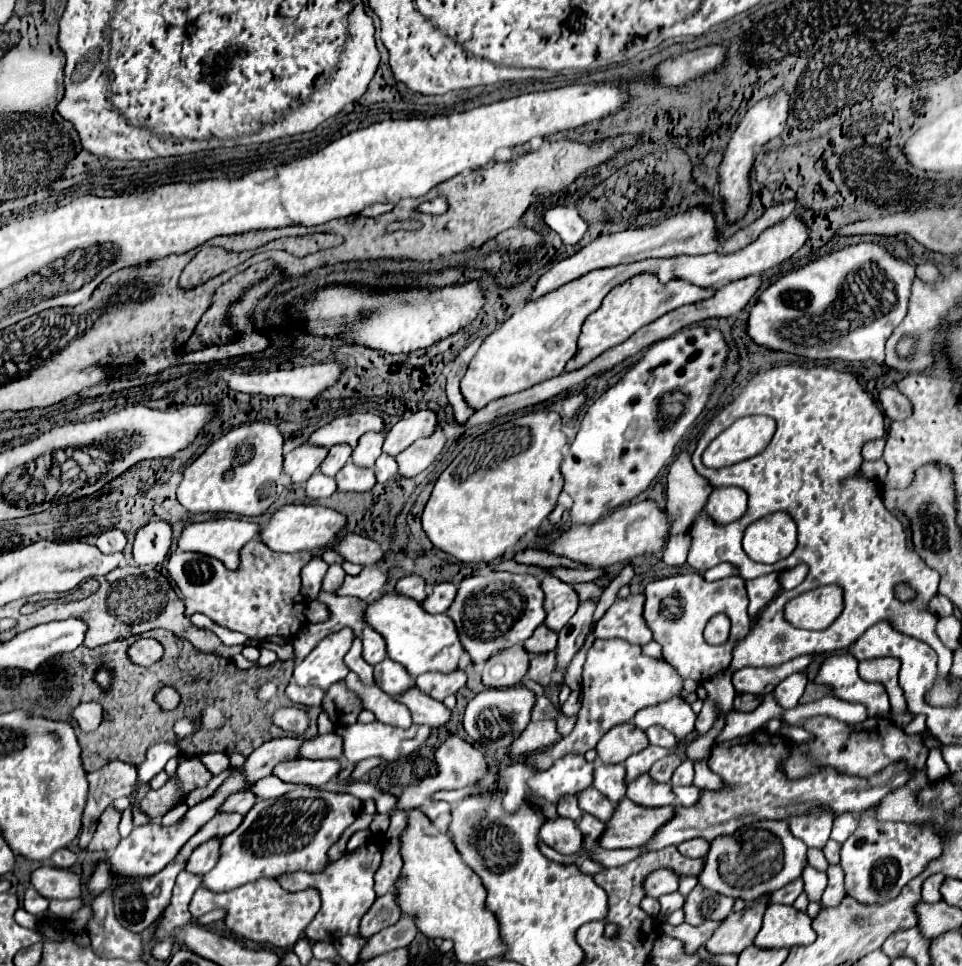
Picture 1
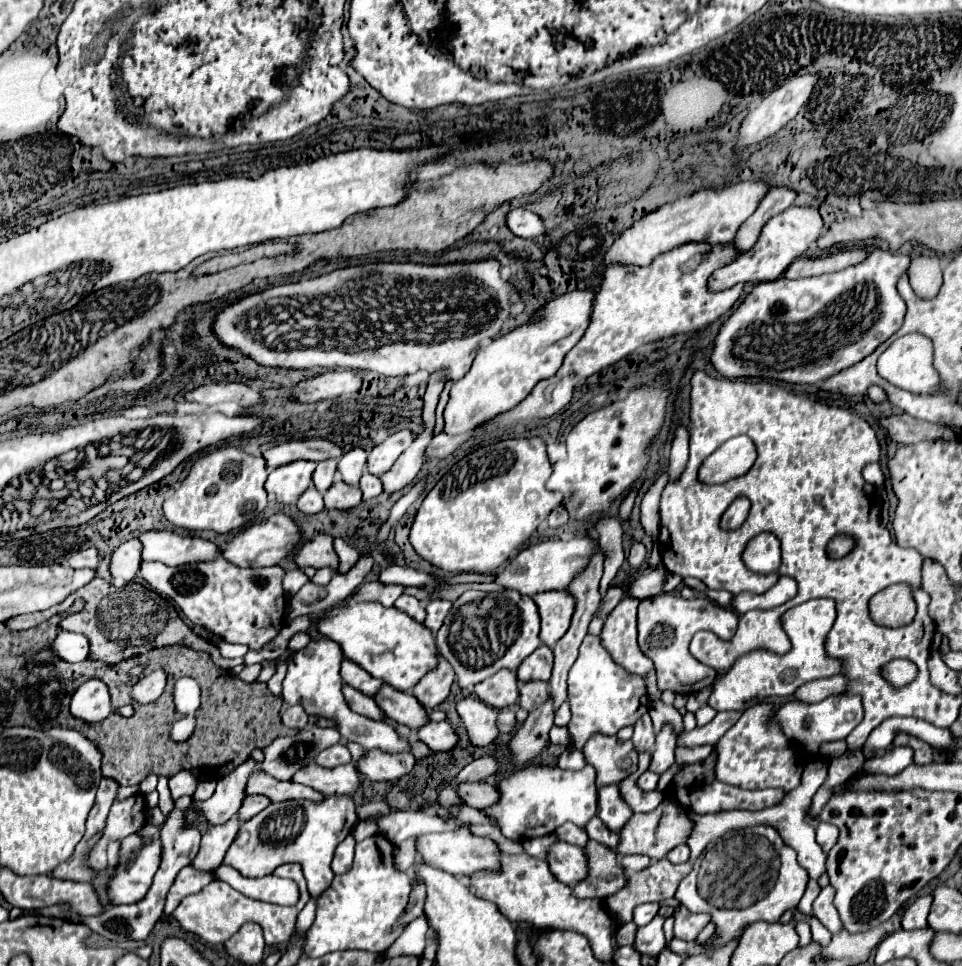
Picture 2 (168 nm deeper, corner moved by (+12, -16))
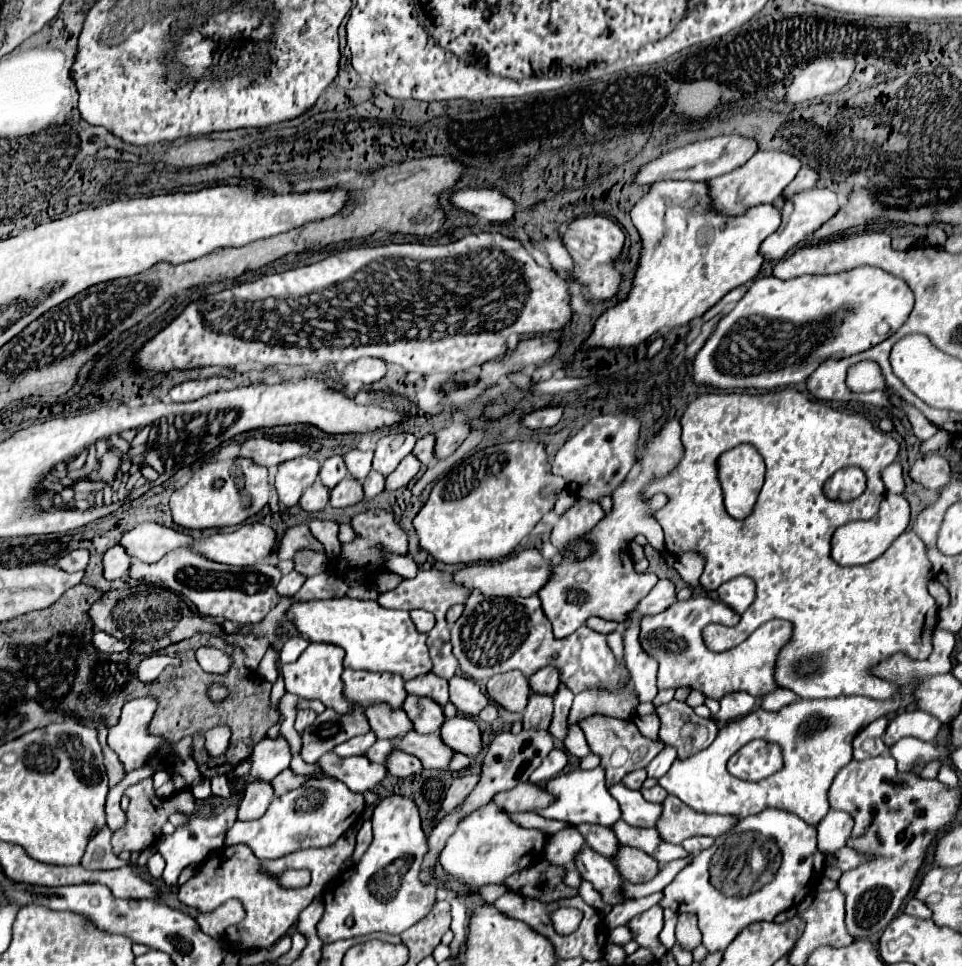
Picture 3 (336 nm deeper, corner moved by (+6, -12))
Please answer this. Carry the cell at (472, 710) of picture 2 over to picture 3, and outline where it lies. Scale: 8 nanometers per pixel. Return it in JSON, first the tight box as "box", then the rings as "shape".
{"box":[450,676,488,716],"shape":[[[452,676],[450,678],[450,702],[458,712],[468,716],[478,716],[478,712],[488,704],[488,698],[472,678]]]}

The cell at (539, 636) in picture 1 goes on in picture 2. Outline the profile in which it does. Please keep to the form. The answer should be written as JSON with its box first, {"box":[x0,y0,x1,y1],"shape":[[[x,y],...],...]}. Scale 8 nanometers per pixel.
{"box":[518,646,552,682],"shape":[[[538,646],[518,668],[518,680],[528,682],[528,680],[550,680],[552,672],[552,650],[548,646]]]}

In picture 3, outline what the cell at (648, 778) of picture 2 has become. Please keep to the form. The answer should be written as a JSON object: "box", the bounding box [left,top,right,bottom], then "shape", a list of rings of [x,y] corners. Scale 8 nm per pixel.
{"box":[622,770,646,790],"shape":[[[634,770],[634,772],[630,772],[628,776],[622,778],[622,784],[628,786],[628,788],[632,788],[632,790],[640,790],[644,780],[646,780],[646,772],[644,770]]]}

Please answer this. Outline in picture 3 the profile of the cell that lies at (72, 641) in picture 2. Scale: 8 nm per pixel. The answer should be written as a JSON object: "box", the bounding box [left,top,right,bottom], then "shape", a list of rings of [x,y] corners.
{"box":[92,630,130,652],"shape":[[[100,630],[94,632],[94,640],[92,642],[94,642],[94,648],[102,650],[102,652],[124,652],[124,650],[130,650],[126,642],[122,644],[122,640],[118,640],[118,638],[114,638],[114,636],[106,634],[106,632],[100,632]]]}

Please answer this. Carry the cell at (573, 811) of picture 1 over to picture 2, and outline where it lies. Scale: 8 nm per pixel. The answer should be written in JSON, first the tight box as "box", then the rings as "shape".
{"box":[554,824,588,848],"shape":[[[562,824],[560,828],[556,828],[554,834],[556,834],[562,842],[568,842],[568,844],[574,844],[574,846],[580,846],[580,848],[584,848],[586,842],[588,842],[586,832],[584,832],[580,826],[574,826],[574,824]]]}

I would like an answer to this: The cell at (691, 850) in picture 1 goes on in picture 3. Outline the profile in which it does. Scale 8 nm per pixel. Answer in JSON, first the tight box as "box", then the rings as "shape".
{"box":[682,836,714,856],"shape":[[[694,836],[694,838],[688,838],[682,842],[682,846],[694,856],[706,848],[710,848],[714,844],[714,838],[704,838],[704,836]]]}

